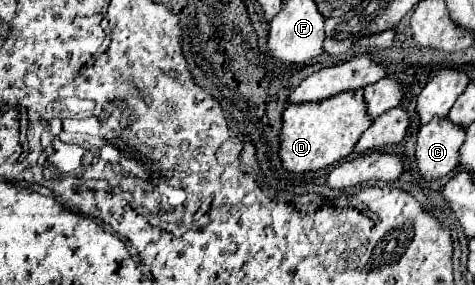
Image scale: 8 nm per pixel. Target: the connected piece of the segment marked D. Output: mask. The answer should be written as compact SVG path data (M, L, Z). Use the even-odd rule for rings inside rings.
M348 91L330 97L320 103L300 103L288 105L282 113L280 129L280 161L288 173L308 173L318 171L328 165L338 163L348 157L358 143L364 129L372 123L366 115L366 103L362 91Z

